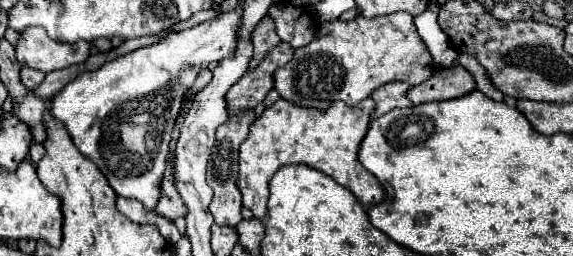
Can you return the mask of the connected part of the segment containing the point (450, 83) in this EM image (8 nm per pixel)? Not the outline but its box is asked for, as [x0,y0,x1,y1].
[409,67,475,105]

